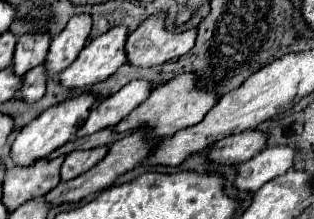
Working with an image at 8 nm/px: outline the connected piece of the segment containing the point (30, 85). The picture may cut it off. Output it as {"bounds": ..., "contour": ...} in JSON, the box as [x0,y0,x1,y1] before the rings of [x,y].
{"bounds":[16,63,46,103],"contour":[[[46,63],[30,69],[24,75],[24,85],[22,89],[16,93],[16,97],[22,97],[28,103],[34,103],[38,99],[42,99],[42,95],[46,93]]]}

